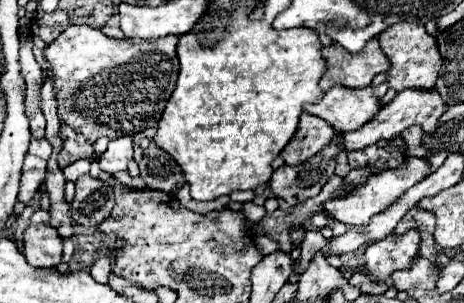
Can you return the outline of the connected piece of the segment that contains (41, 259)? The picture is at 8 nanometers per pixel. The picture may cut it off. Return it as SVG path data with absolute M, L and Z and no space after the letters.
M36 224L24 230L24 256L34 268L52 268L62 262L62 238L50 224Z

